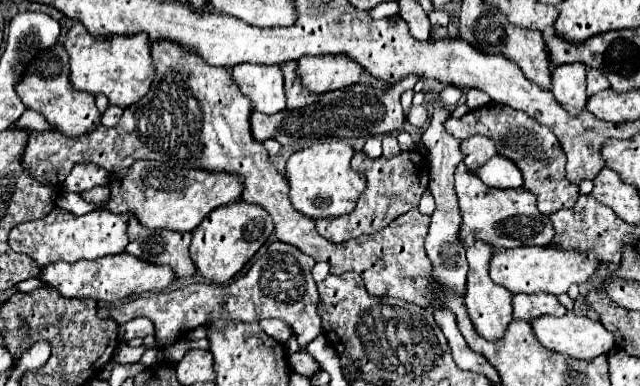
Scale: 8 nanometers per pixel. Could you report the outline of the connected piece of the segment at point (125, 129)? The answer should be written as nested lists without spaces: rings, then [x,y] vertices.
[[[157,40],[153,42],[153,62],[157,68],[157,78],[153,80],[151,90],[145,94],[143,100],[137,104],[125,108],[121,122],[113,128],[97,126],[93,132],[87,132],[83,136],[71,138],[61,132],[31,132],[27,150],[23,154],[23,166],[31,170],[35,178],[41,178],[41,182],[49,182],[55,190],[63,180],[69,176],[73,164],[99,164],[105,168],[109,174],[127,170],[135,160],[157,160],[157,162],[169,162],[171,166],[181,166],[181,168],[205,168],[205,170],[215,170],[215,172],[237,172],[245,176],[245,190],[243,190],[243,200],[245,202],[255,202],[261,204],[275,222],[275,234],[281,242],[297,246],[303,254],[315,258],[317,262],[327,262],[331,266],[331,274],[345,274],[345,272],[357,272],[369,294],[373,296],[393,296],[405,302],[411,302],[415,306],[427,308],[433,300],[429,294],[437,288],[437,282],[433,280],[431,272],[431,260],[425,254],[423,242],[429,230],[429,216],[421,214],[419,210],[409,210],[401,218],[393,220],[387,228],[381,232],[357,238],[357,240],[347,240],[343,244],[335,244],[325,240],[323,236],[317,234],[315,221],[301,212],[297,212],[289,200],[289,182],[283,174],[277,172],[277,168],[269,162],[269,154],[263,148],[261,142],[253,140],[251,130],[249,130],[249,114],[251,114],[251,102],[245,98],[231,78],[231,72],[227,68],[217,68],[209,66],[201,56],[197,56],[193,50],[169,42],[169,40]]]

